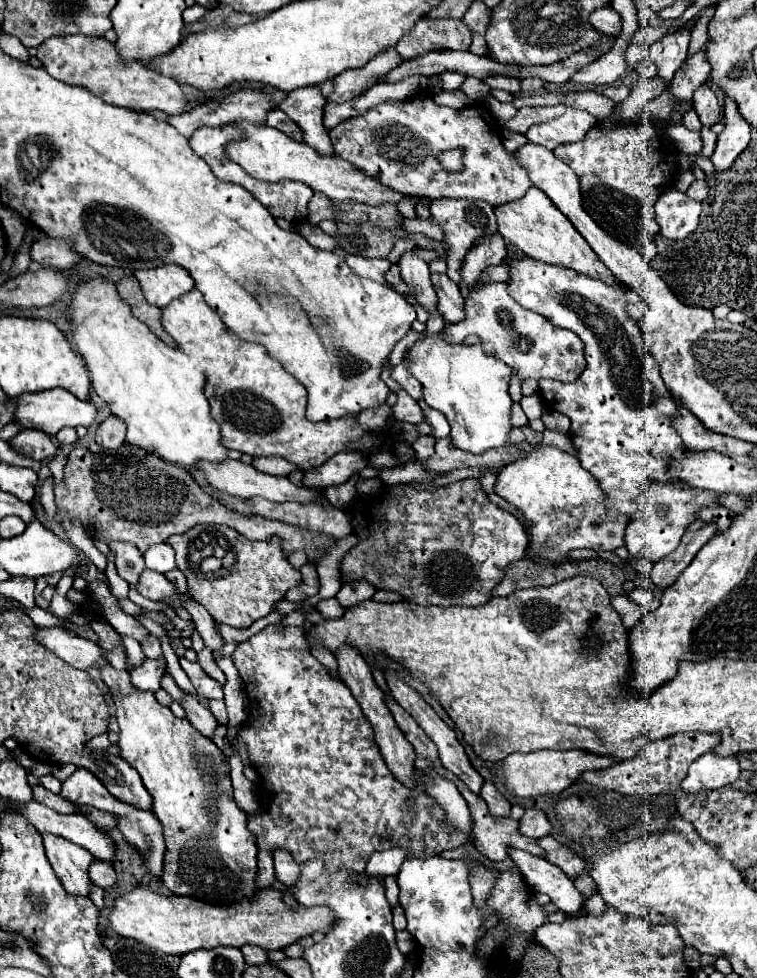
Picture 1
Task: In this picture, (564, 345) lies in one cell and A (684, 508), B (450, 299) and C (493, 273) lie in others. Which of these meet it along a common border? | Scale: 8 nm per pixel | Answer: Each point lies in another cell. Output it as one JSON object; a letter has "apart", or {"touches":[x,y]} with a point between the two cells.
{"A":{"touches":[558,327]},"B":{"touches":[464,313]},"C":{"touches":[493,281]}}

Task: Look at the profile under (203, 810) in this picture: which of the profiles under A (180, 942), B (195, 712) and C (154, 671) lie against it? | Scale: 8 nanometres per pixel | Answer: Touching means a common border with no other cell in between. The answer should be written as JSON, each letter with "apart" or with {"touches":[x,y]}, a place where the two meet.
{"A":{"touches":[213,903]},"B":{"touches":[198,730]},"C":{"touches":[137,688]}}

